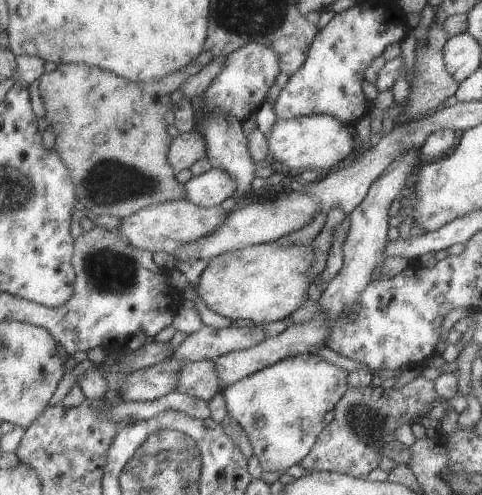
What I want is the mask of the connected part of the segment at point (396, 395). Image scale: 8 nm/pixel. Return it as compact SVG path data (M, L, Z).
M422 377L390 389L372 385L368 389L350 387L333 409L334 420L325 426L315 446L299 464L306 471L331 471L367 478L380 464L381 447L396 440L395 430L404 424L412 425L418 417L424 417L438 399L442 398L436 393L434 382Z

